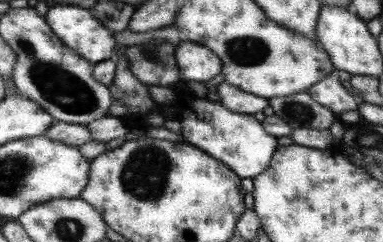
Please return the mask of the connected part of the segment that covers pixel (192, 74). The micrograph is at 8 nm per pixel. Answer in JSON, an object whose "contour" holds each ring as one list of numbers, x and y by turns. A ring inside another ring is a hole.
{"contour":[[188,40,175,49,175,60,183,82,205,83,224,71,224,61,212,49]]}

